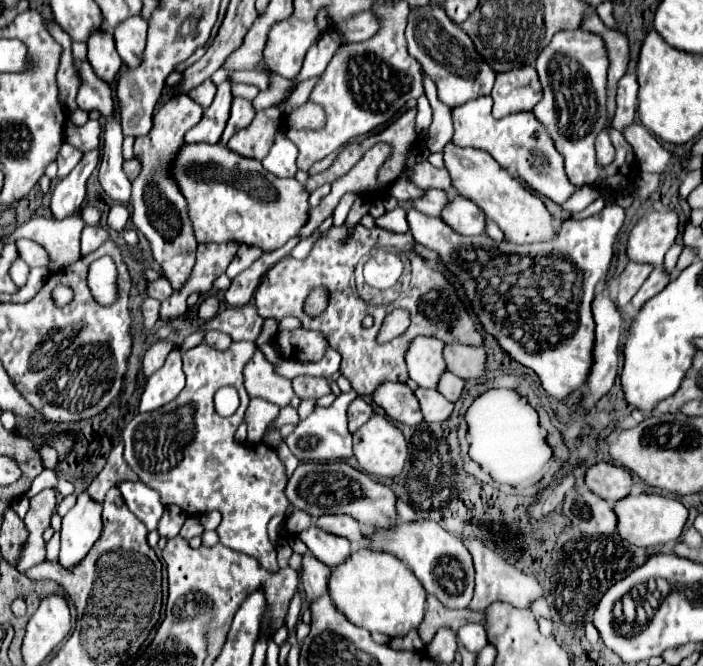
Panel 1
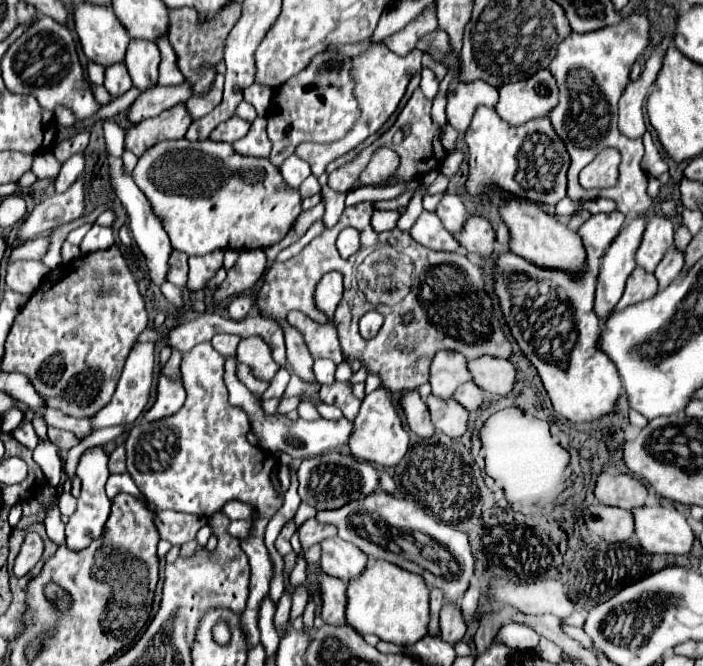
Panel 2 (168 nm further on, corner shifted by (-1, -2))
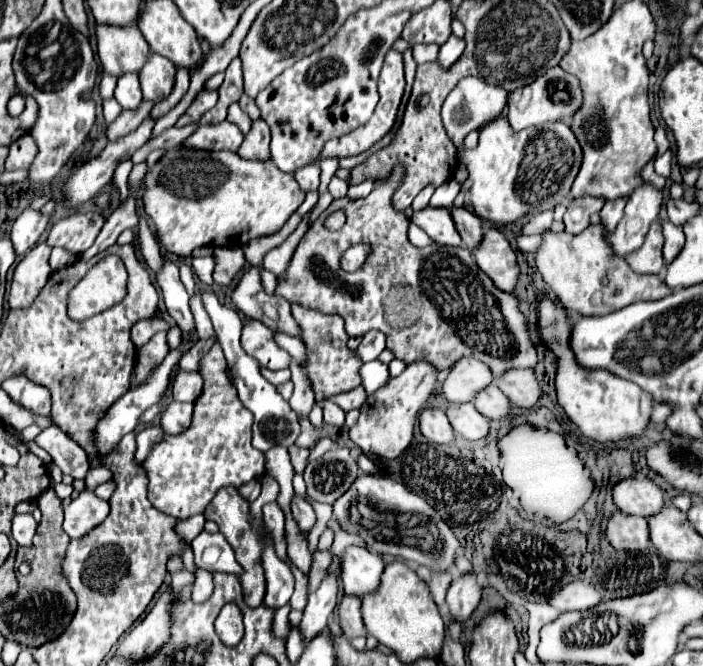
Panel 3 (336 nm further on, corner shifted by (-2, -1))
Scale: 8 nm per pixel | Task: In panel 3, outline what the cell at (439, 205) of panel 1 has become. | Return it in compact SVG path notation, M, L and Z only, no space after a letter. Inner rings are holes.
M498 117L480 129L478 147L466 151L464 157L464 165L468 167L472 181L470 201L478 217L464 207L452 207L456 229L470 251L482 241L482 219L508 225L526 215L550 211L568 199L570 187L582 165L582 147L570 129L572 127L568 123L558 121L516 133L506 117Z

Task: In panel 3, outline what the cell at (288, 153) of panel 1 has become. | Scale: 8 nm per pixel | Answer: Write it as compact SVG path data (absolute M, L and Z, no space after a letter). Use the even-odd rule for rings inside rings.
M310 165L294 171L294 177L302 191L318 191L320 185L320 165Z

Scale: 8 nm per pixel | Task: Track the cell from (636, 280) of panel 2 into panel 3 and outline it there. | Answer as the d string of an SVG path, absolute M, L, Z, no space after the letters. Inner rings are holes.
M590 225L580 235L546 233L536 253L542 279L552 287L562 307L588 317L604 316L636 301L656 301L672 293L658 275L638 275L612 251L602 225Z

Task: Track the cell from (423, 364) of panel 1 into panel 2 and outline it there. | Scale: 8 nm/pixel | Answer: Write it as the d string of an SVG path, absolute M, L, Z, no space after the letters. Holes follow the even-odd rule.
M439 350L433 356L429 366L431 394L441 398L451 398L451 394L459 384L471 380L465 364L467 364L467 358L461 352Z

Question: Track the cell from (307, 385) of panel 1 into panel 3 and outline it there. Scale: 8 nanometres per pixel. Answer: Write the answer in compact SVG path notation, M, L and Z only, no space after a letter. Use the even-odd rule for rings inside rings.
M260 265L242 273L230 299L246 317L258 319L270 329L280 329L292 337L298 337L298 325L290 313L290 303L280 295L266 295L260 279Z

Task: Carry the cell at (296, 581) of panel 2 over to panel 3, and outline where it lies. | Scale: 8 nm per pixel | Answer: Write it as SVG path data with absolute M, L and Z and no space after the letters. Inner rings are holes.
M294 495L292 501L290 501L290 509L292 509L294 521L298 523L298 527L300 527L302 531L312 529L312 525L316 523L316 515L314 515L314 509L310 507L310 503L308 503L306 497Z

